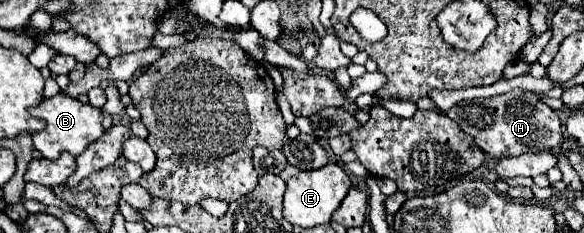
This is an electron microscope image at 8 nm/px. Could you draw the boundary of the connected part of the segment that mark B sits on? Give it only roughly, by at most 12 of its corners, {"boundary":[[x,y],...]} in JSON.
{"boundary":[[65,93],[29,109],[45,121],[45,159],[79,155],[103,135],[101,111]]}

